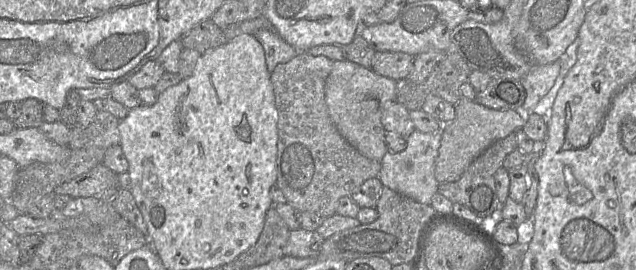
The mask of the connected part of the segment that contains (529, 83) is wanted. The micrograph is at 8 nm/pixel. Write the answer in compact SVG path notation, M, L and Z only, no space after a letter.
M560 62L547 65L533 65L531 70L520 81L526 90L524 104L515 109L520 114L531 112L537 103L551 90L561 69Z

